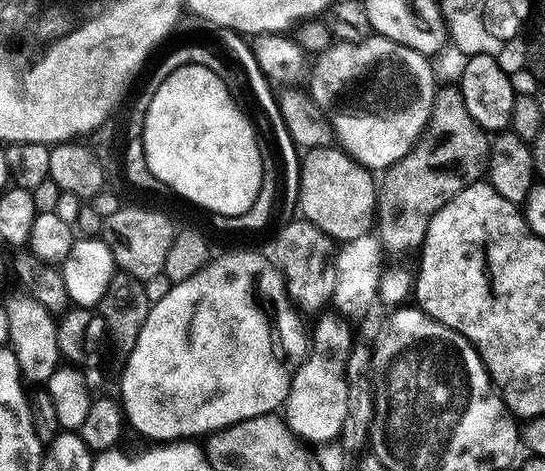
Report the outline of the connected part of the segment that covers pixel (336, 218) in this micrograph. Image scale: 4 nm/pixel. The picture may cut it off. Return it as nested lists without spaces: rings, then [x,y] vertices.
[[[337,146],[311,148],[302,156],[305,157],[301,160],[301,173],[297,176],[297,204],[301,207],[300,215],[334,242],[346,242],[366,235],[374,227],[377,215],[378,181],[374,173]]]

